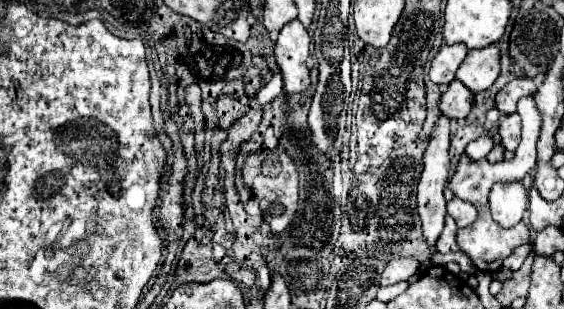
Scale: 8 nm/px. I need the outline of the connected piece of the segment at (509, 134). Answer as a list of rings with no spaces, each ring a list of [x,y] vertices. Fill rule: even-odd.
[[[516,113],[504,115],[498,121],[498,135],[500,135],[500,143],[506,151],[516,151],[516,147],[520,143],[520,117]]]

